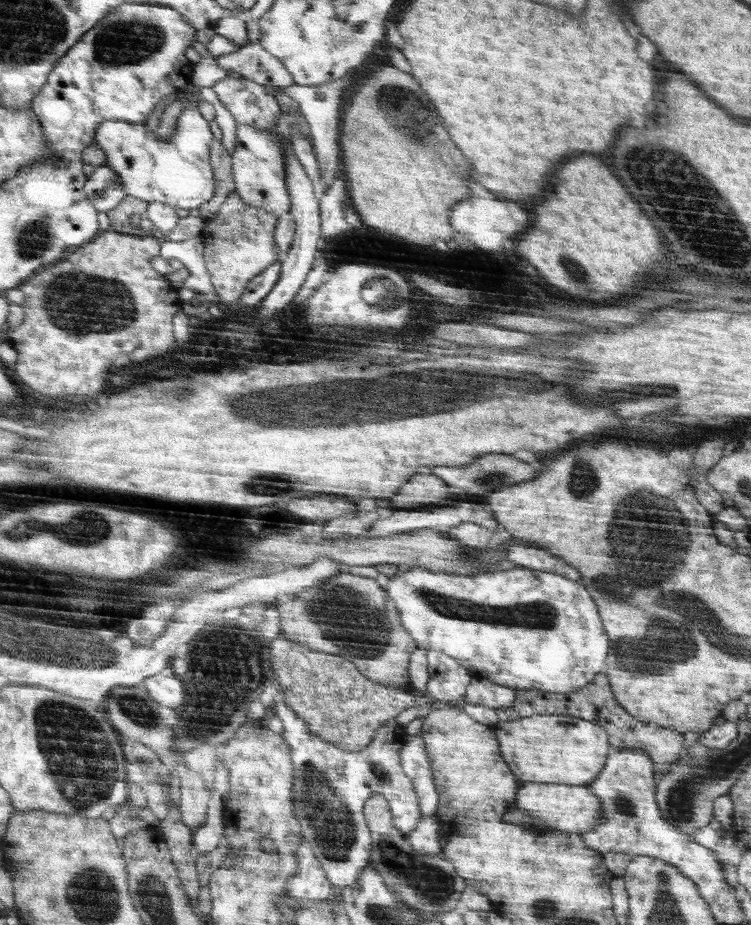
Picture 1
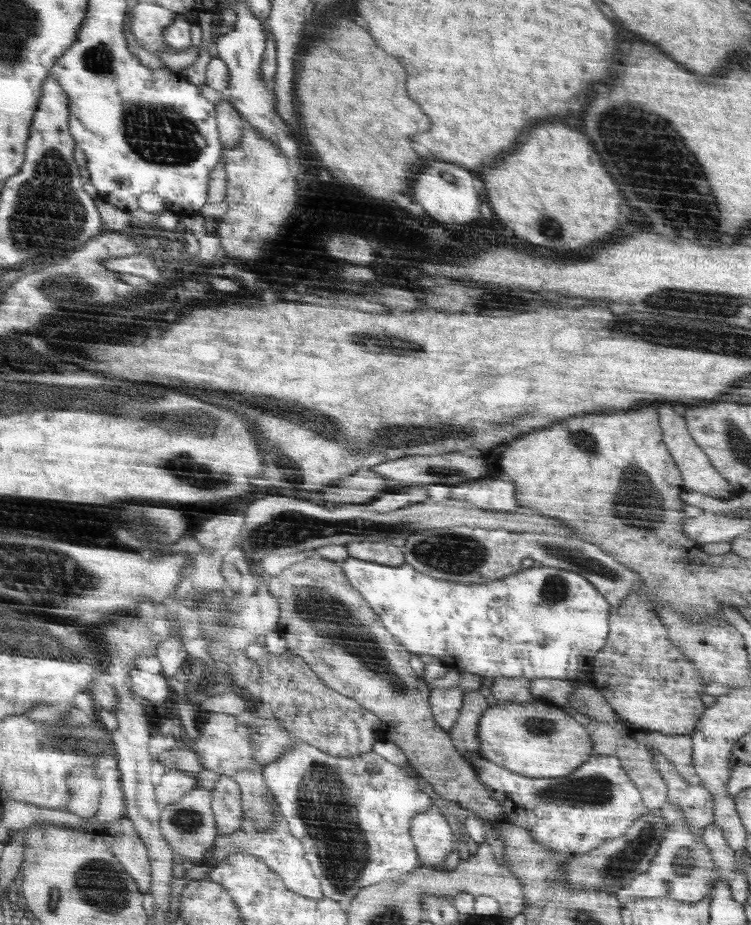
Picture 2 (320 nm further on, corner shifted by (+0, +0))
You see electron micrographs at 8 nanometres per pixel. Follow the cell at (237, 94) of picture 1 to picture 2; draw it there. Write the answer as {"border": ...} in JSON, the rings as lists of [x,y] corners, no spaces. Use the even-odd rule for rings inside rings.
{"border":[[[238,1],[233,4],[236,13],[236,22],[234,28],[217,37],[216,48],[218,56],[227,64],[229,70],[228,88],[224,89],[224,98],[228,99],[244,118],[245,122],[251,124],[263,137],[266,137],[273,143],[278,143],[286,136],[273,123],[274,111],[276,107],[276,97],[274,91],[268,90],[264,81],[260,77],[260,64],[264,55],[264,30],[260,19],[257,19],[247,4]]]}

